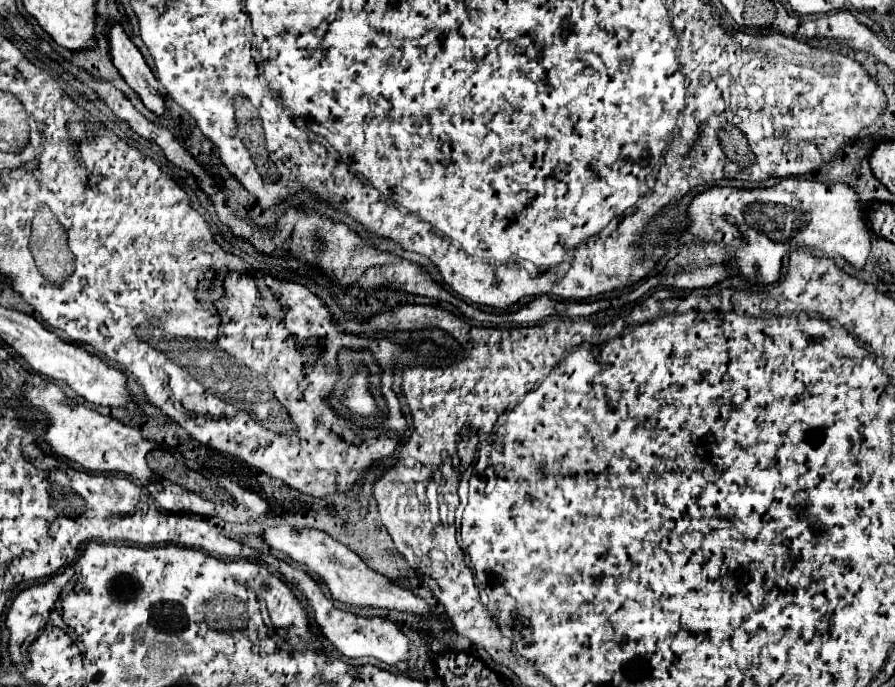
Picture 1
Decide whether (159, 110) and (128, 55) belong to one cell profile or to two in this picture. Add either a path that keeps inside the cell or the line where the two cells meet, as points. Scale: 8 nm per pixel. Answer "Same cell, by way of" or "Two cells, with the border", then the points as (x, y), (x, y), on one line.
Same cell, by way of (152, 102)

